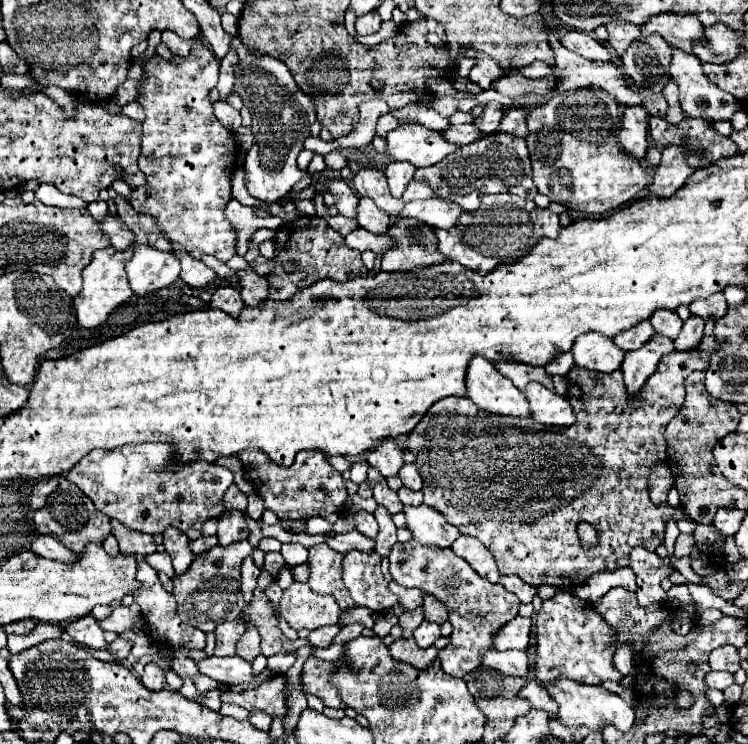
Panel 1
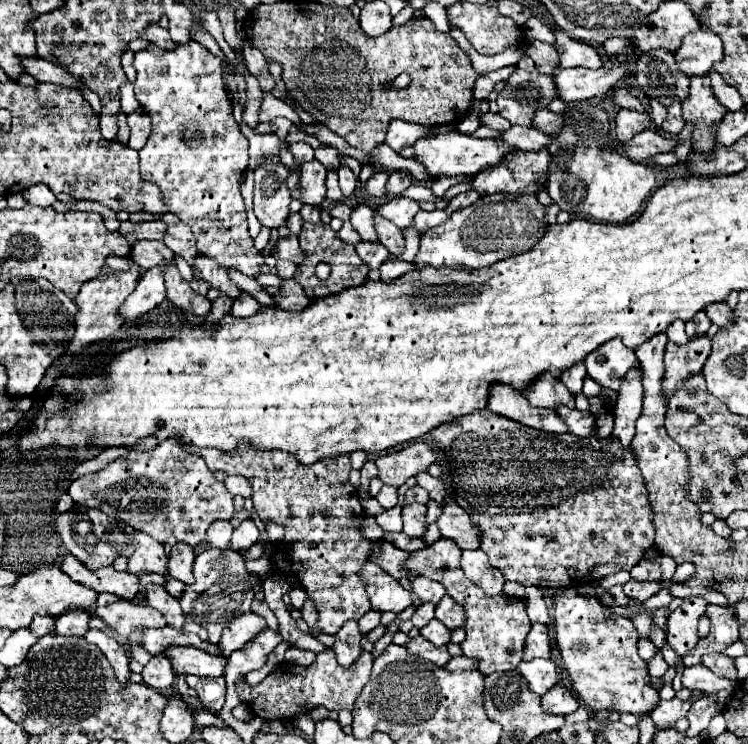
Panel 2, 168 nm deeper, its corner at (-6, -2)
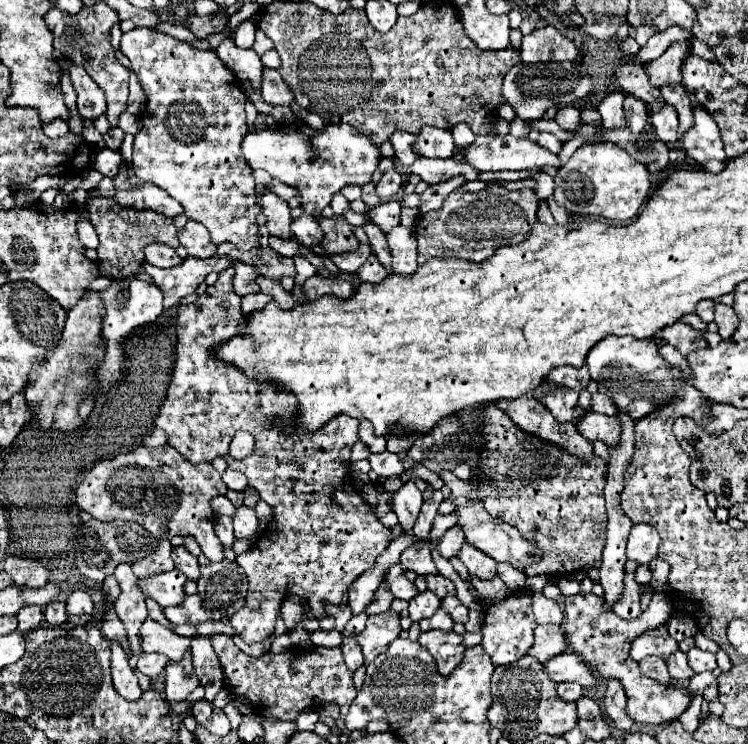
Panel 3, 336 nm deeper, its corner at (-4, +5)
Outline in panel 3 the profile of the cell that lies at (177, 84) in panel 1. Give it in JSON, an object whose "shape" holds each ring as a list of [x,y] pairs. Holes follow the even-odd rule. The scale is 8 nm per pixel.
{"shape":[[[135,27],[123,33],[121,51],[131,61],[131,69],[147,97],[141,117],[143,129],[135,135],[133,145],[133,173],[141,181],[163,187],[173,199],[177,199],[189,219],[195,219],[209,229],[215,245],[229,241],[241,251],[259,249],[255,217],[261,209],[255,207],[253,171],[241,155],[241,139],[249,127],[245,121],[245,95],[237,85],[237,77],[223,65],[215,51],[195,49],[189,43],[155,29]]]}

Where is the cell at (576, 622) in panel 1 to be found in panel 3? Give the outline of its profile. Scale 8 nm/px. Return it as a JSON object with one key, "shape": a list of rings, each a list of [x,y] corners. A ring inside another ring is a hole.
{"shape":[[[577,593],[563,599],[565,601],[565,619],[563,629],[567,633],[569,647],[577,653],[585,665],[593,671],[601,681],[617,679],[627,695],[627,715],[635,723],[667,723],[679,719],[679,715],[689,707],[691,695],[675,685],[667,687],[649,677],[645,677],[639,669],[639,663],[629,657],[631,643],[641,637],[647,629],[655,629],[661,623],[667,623],[671,617],[671,599],[667,593],[655,593],[651,599],[651,607],[643,611],[637,619],[619,619],[613,611],[605,609],[605,599],[593,593]],[[667,597],[667,599],[665,599]],[[667,601],[667,603],[665,603]]]}

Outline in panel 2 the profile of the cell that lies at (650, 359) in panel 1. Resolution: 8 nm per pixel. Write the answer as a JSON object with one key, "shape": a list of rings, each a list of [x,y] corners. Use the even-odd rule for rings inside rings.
{"shape":[[[629,370],[625,376],[617,402],[615,402],[615,428],[613,436],[621,442],[623,448],[631,446],[631,440],[635,436],[635,422],[641,416],[641,404],[643,404],[643,384],[641,384],[643,372]]]}

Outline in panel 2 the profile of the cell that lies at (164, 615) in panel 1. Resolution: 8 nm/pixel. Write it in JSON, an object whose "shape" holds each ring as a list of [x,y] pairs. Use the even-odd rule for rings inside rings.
{"shape":[[[147,584],[147,604],[157,608],[161,614],[179,614],[179,602],[161,586],[161,584]]]}

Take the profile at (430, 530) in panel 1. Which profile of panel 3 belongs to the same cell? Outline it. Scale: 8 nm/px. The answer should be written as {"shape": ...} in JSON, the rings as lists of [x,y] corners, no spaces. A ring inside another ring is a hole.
{"shape":[[[471,501],[471,503],[467,503],[465,507],[457,507],[453,513],[457,515],[457,525],[459,525],[459,527],[463,529],[463,533],[465,533],[465,541],[467,541],[469,545],[473,545],[475,549],[483,551],[485,555],[493,557],[495,561],[499,561],[499,563],[505,561],[505,563],[511,563],[515,569],[523,569],[523,567],[527,567],[529,563],[533,563],[533,561],[539,559],[539,555],[531,557],[533,549],[537,549],[537,547],[535,547],[533,543],[525,541],[515,527],[507,527],[507,525],[499,527],[499,525],[495,523],[495,519],[483,509],[483,503],[481,503],[481,501]]]}

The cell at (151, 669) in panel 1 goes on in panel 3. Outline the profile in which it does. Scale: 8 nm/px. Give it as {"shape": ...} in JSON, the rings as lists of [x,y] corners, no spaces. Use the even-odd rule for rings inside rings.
{"shape":[[[145,653],[145,655],[141,655],[137,659],[137,669],[143,675],[147,675],[147,677],[153,679],[153,677],[163,675],[167,663],[169,663],[169,659],[165,659],[165,655],[161,655],[161,653]]]}

